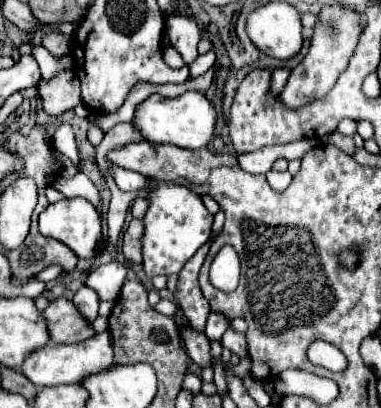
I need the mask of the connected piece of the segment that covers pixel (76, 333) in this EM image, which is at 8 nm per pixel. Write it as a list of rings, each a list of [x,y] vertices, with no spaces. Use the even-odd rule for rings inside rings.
[[[55,298],[51,304],[41,312],[49,326],[49,338],[57,344],[73,344],[87,340],[95,334],[95,330],[83,320],[71,300]]]

